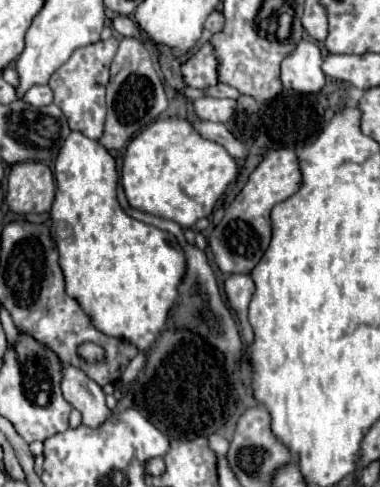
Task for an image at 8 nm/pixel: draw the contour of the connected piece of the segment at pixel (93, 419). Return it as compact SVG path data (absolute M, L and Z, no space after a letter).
M63 363L63 381L61 381L63 397L81 411L83 423L89 427L99 427L111 411L105 405L103 389L91 381L81 369Z

